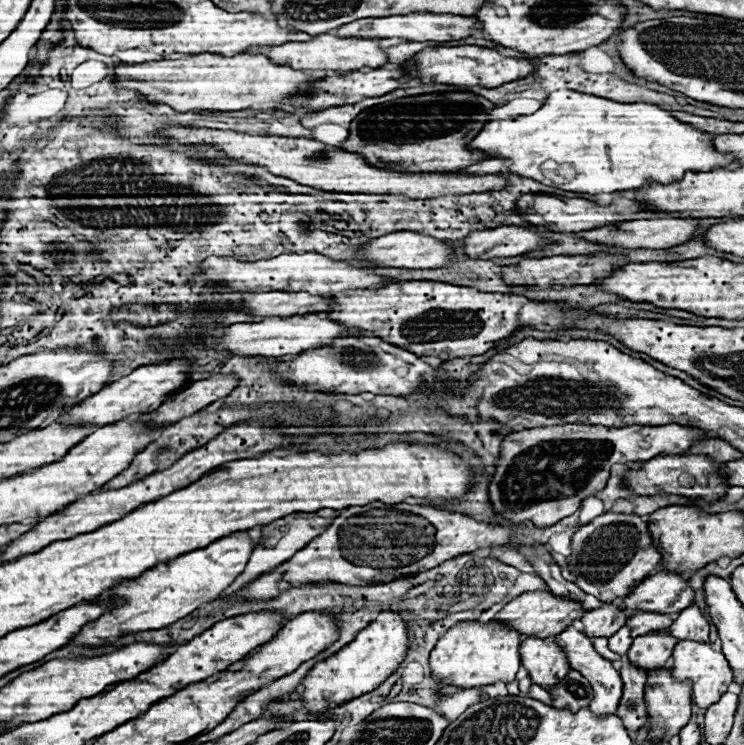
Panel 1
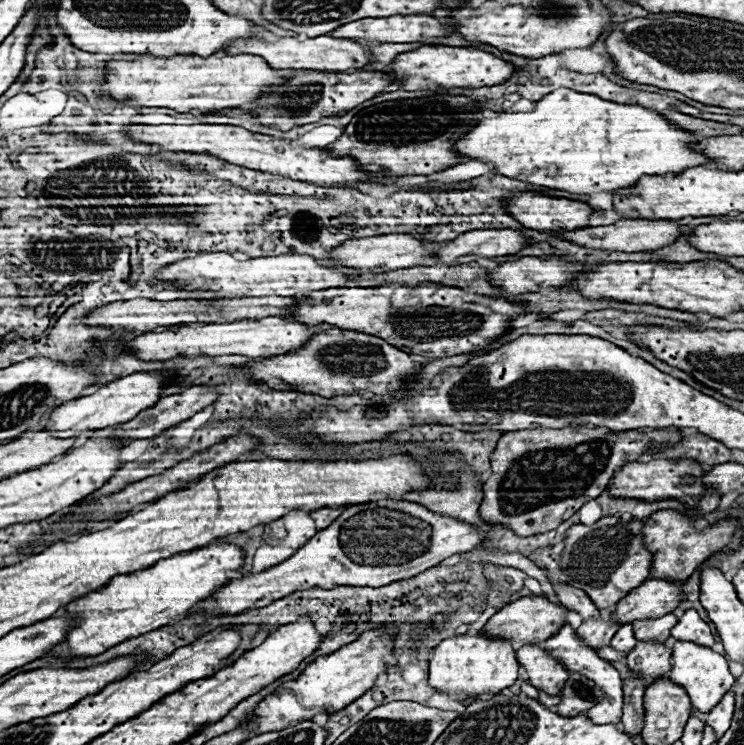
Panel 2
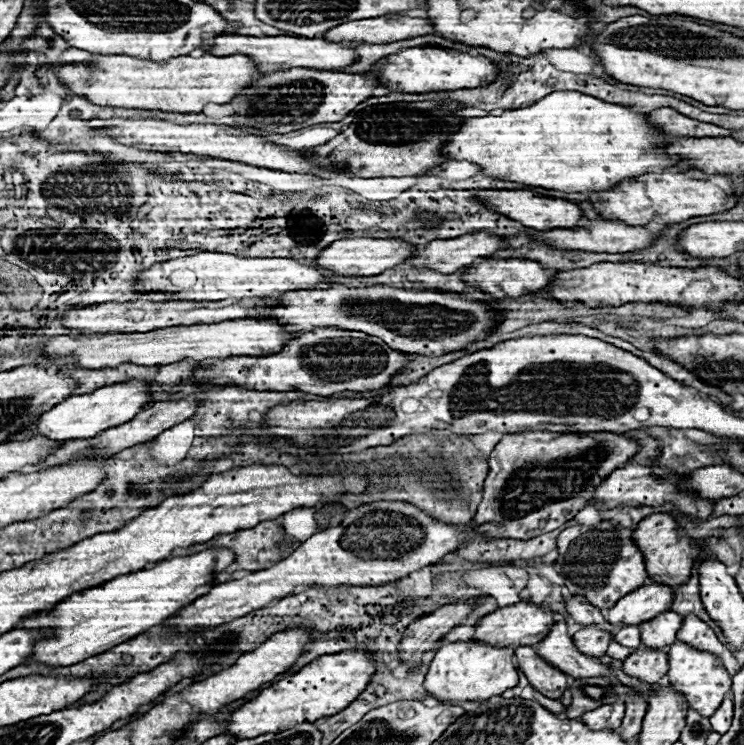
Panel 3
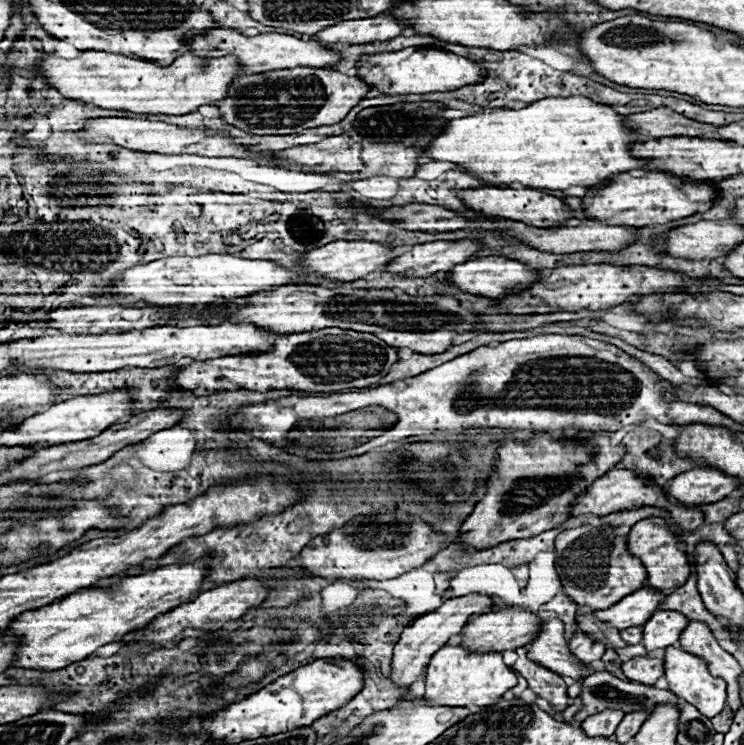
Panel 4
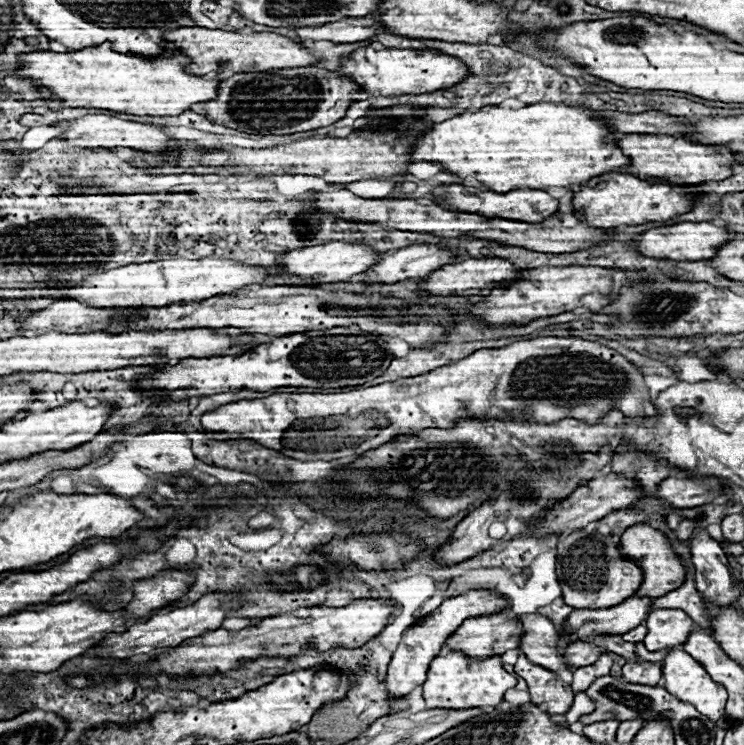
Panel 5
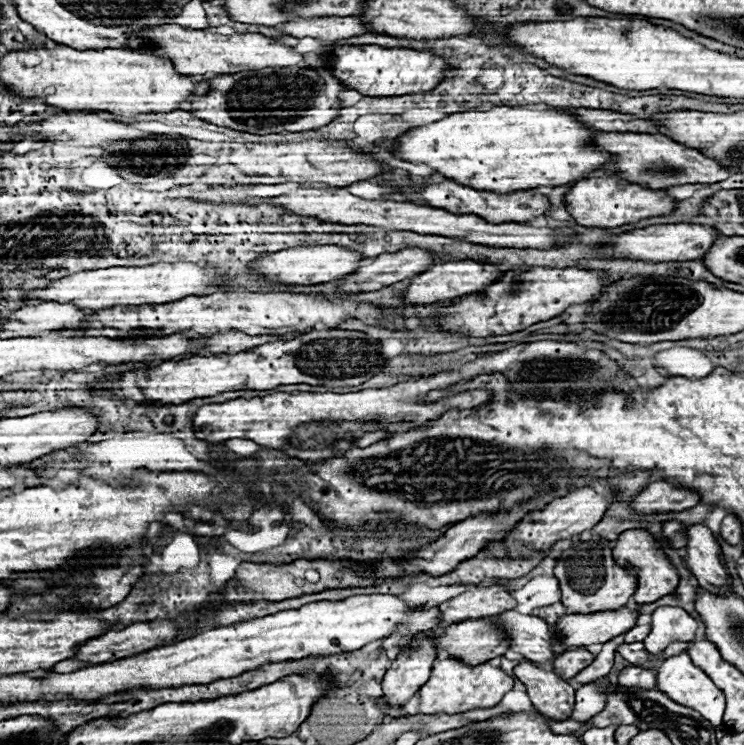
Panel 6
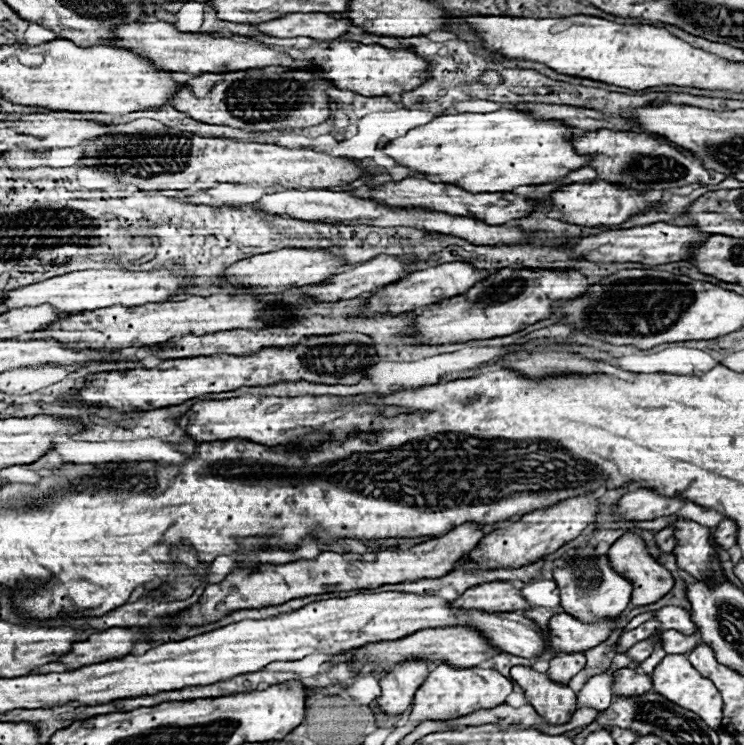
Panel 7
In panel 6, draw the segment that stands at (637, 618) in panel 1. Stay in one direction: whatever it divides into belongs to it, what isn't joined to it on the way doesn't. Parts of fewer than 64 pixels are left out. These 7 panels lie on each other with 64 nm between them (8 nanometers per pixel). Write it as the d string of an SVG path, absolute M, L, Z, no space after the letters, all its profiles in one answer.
M660 606L652 612L652 630L644 640L644 646L652 654L660 654L668 644L680 640L690 642L698 630L698 622L682 608Z

